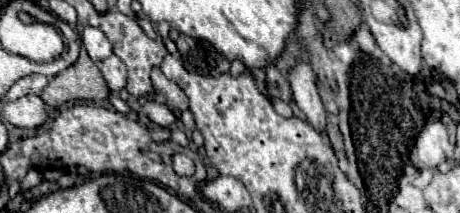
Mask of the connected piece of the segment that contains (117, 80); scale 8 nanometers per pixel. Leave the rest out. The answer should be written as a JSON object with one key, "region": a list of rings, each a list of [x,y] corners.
{"region":[[[108,56],[100,64],[100,72],[112,92],[120,92],[126,86],[126,64],[118,56]]]}

